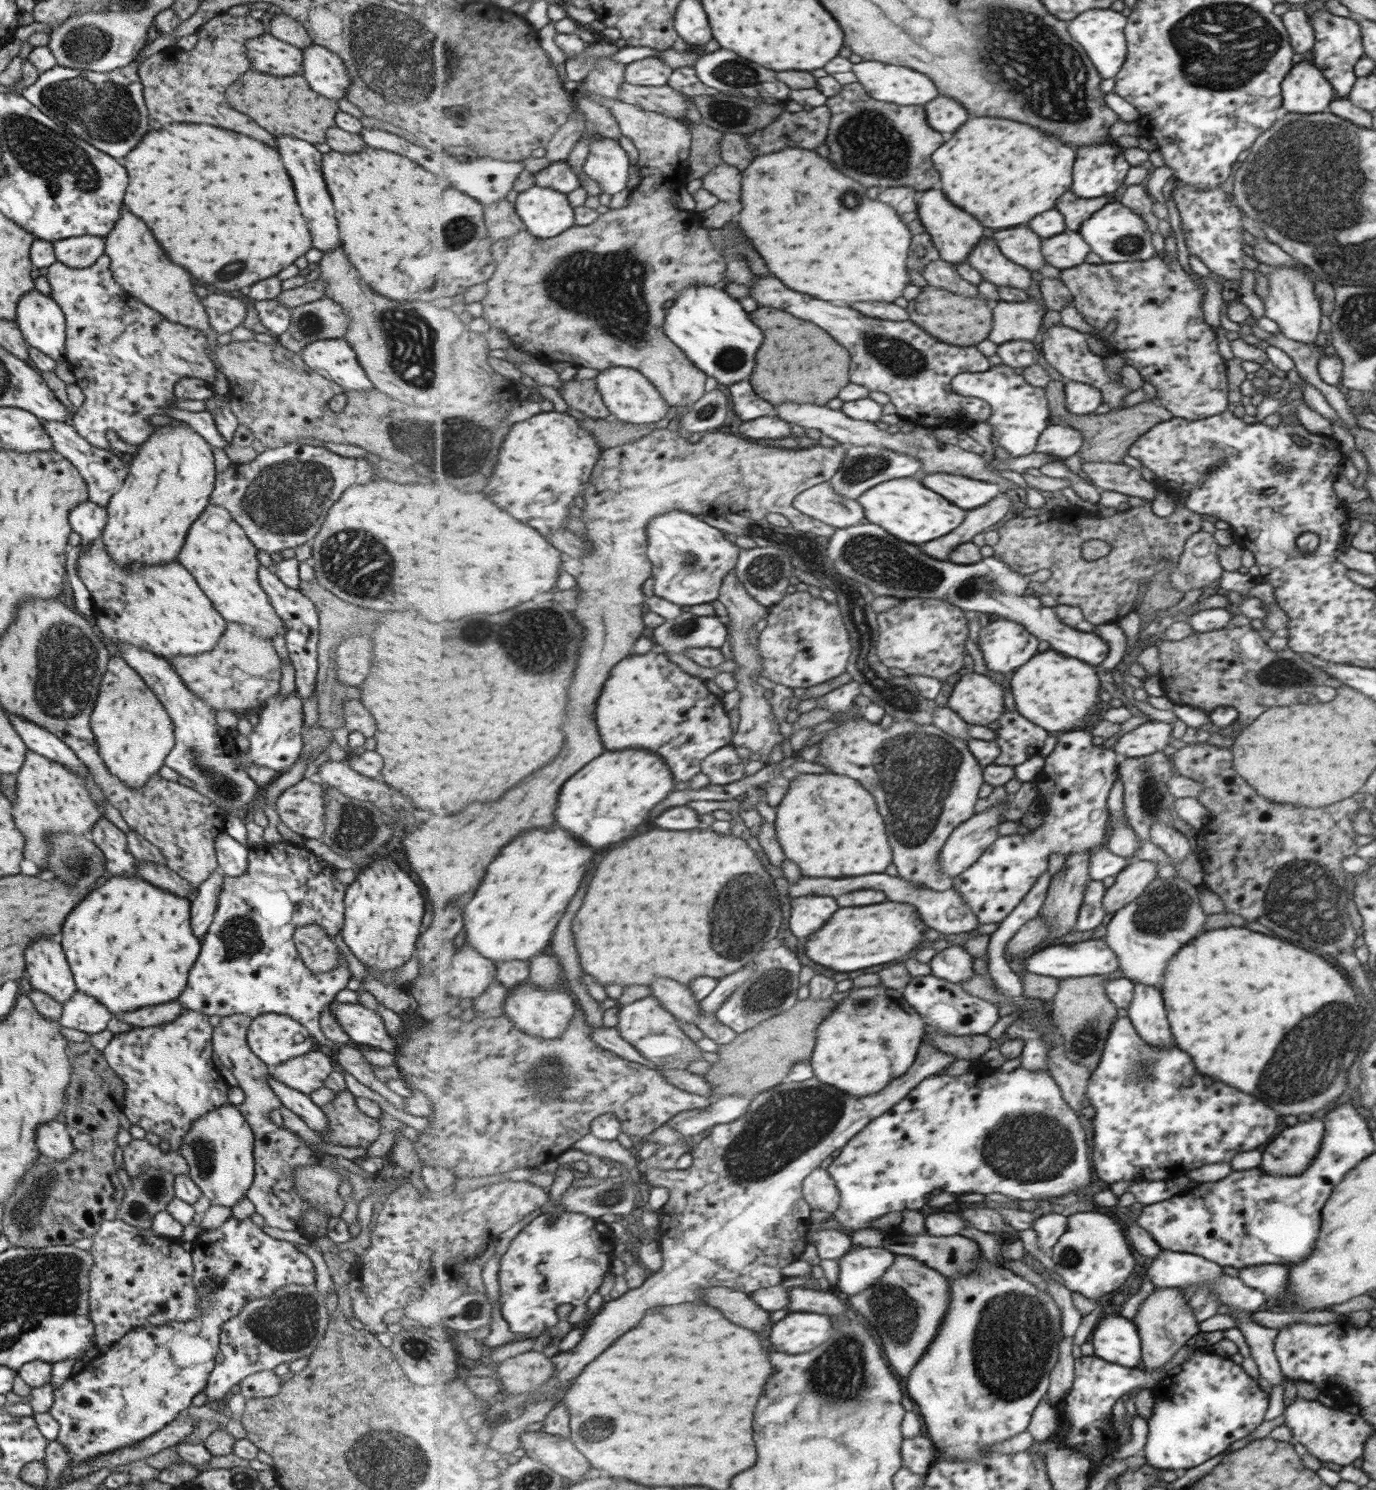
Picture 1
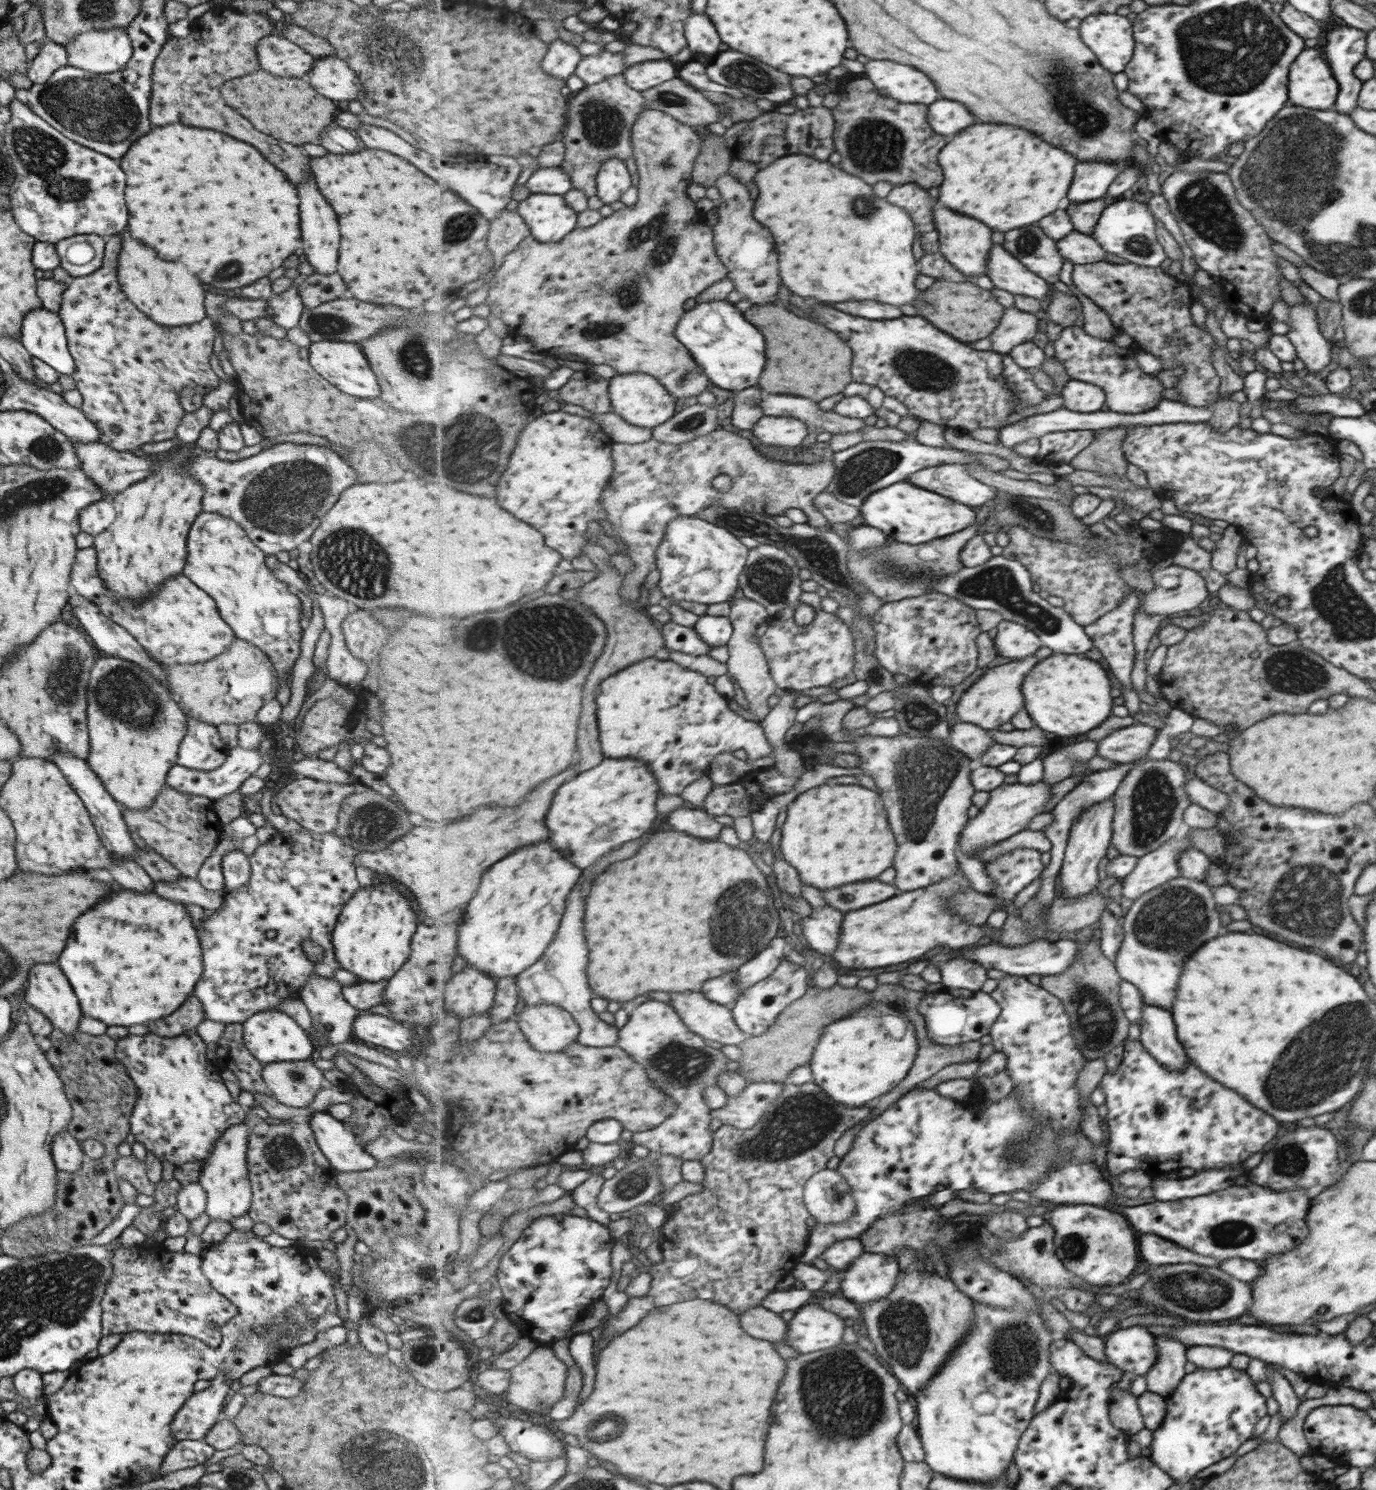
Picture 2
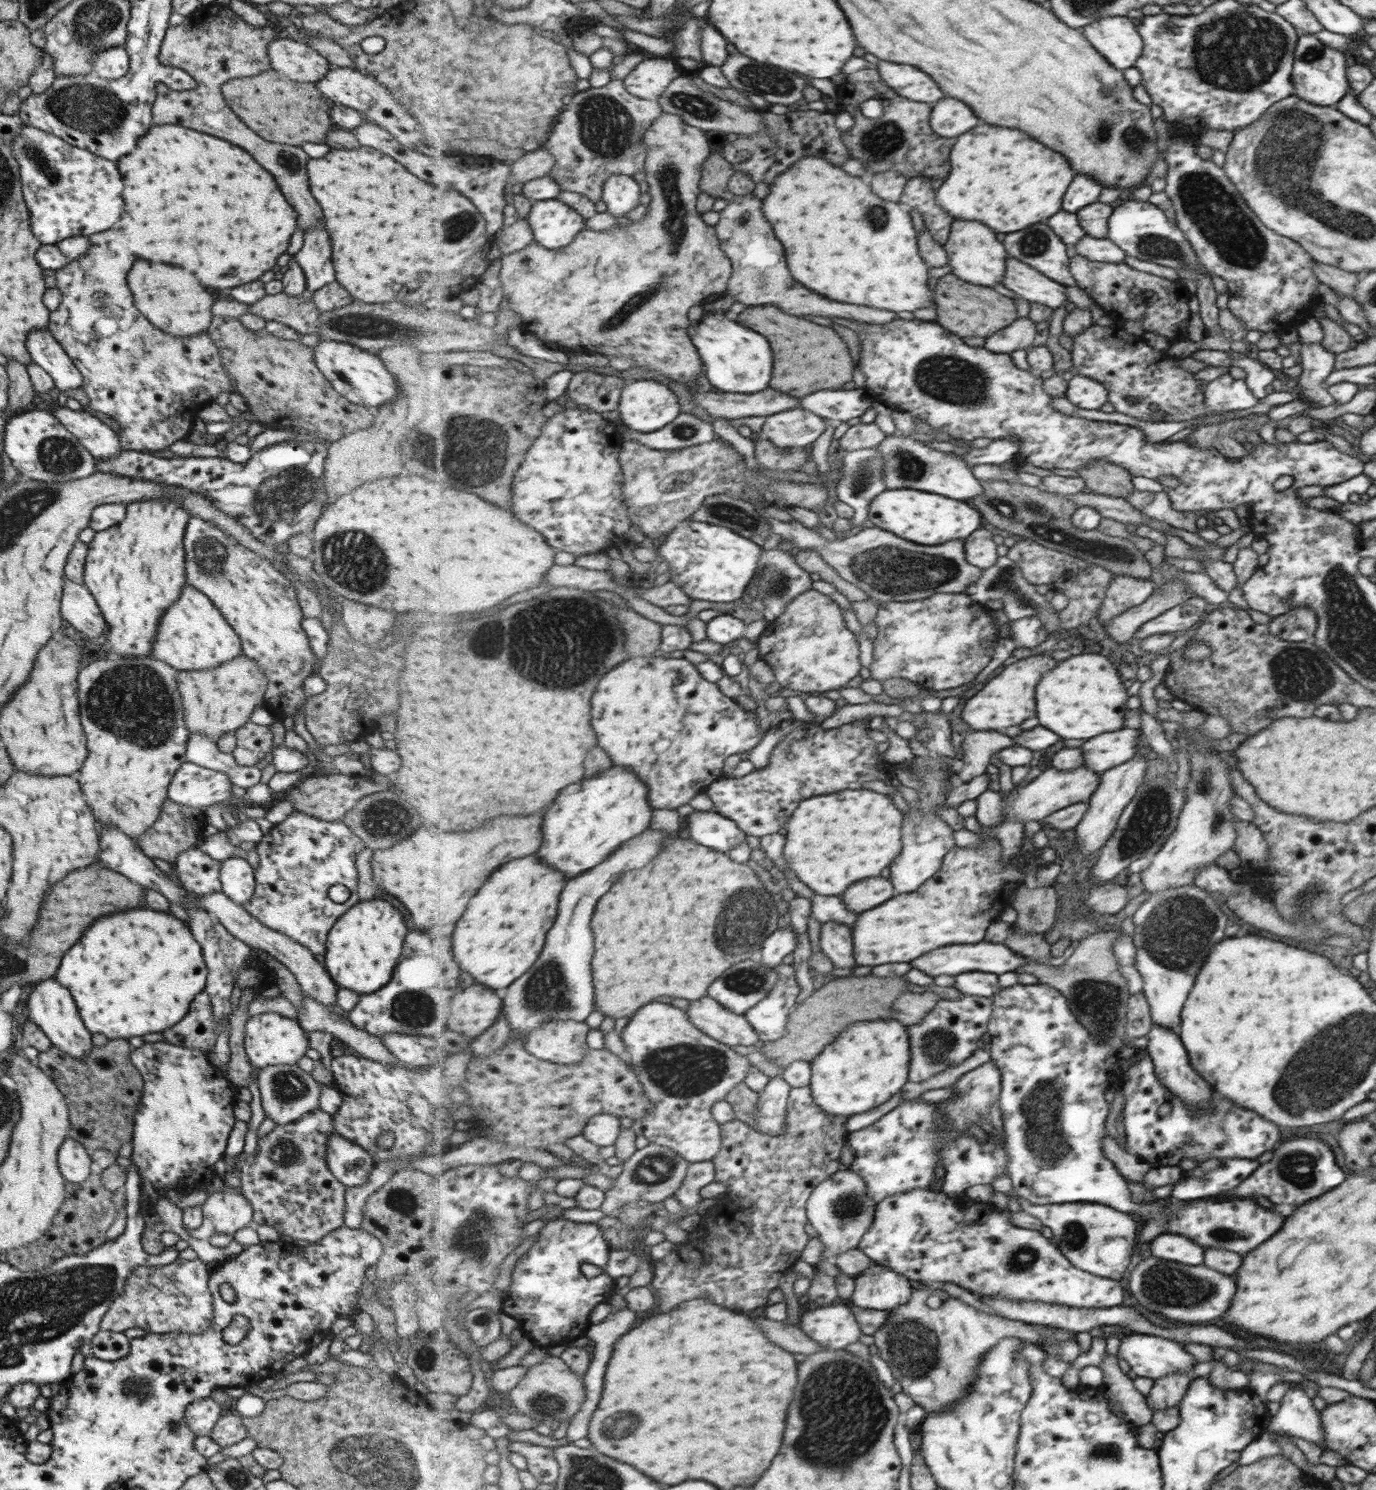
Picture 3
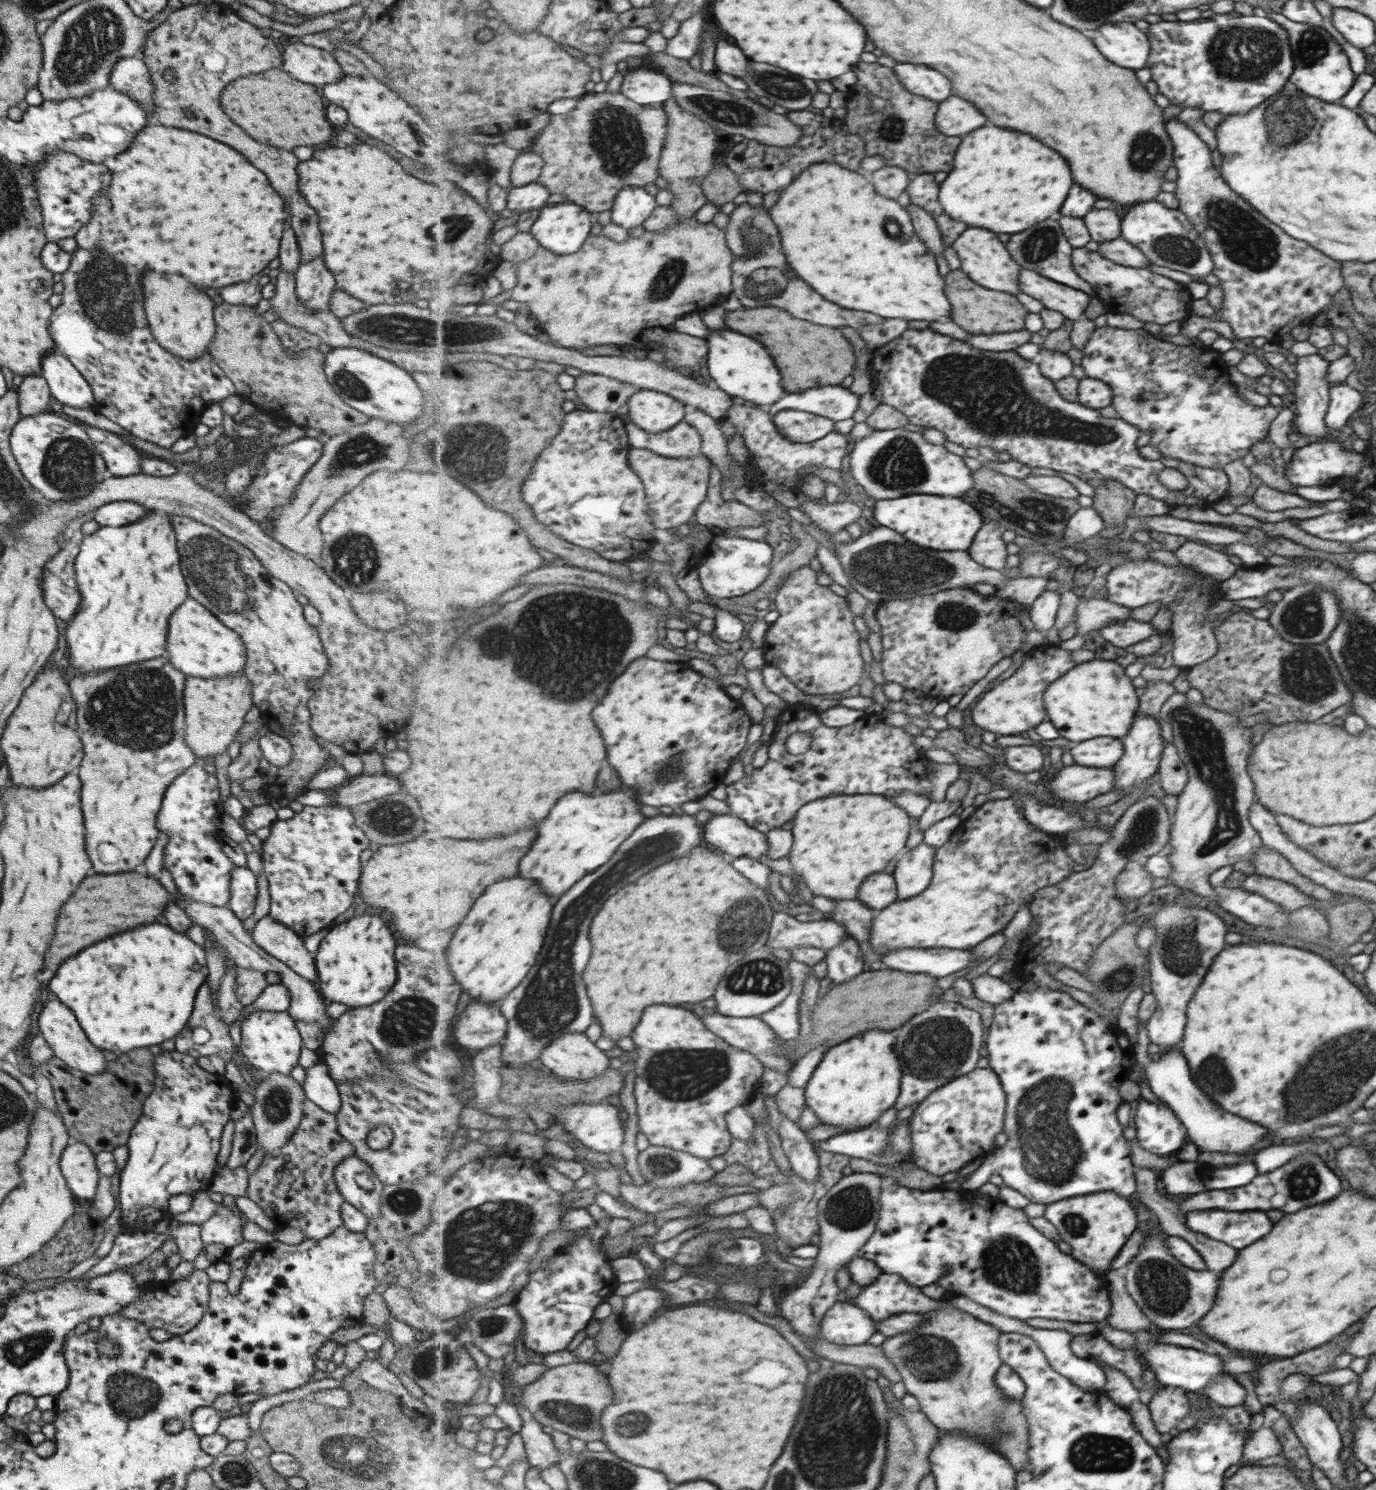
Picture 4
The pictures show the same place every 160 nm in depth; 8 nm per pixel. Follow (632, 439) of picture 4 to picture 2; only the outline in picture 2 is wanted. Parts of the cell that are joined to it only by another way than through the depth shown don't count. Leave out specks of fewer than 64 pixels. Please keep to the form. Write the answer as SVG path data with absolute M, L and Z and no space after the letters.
M715 402L708 405L695 403L679 411L670 421L656 426L653 439L679 444L709 434L719 428L717 425L718 408L720 406Z

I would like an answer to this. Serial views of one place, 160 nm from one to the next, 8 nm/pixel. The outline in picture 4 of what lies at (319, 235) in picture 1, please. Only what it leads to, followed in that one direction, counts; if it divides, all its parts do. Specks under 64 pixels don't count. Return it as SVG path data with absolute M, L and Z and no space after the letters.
M321 256L301 263L294 273L296 297L308 312L328 311L328 302L335 284L333 276L325 270Z

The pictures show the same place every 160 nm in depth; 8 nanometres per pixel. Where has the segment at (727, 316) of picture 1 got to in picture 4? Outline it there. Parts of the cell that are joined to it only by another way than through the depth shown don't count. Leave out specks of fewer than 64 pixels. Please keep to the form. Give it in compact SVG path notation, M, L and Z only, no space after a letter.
M729 328L713 330L708 329L706 341L709 345L708 372L721 390L727 391L734 397L744 398L748 404L768 409L783 396L783 378L775 360L767 352L767 348L739 332Z

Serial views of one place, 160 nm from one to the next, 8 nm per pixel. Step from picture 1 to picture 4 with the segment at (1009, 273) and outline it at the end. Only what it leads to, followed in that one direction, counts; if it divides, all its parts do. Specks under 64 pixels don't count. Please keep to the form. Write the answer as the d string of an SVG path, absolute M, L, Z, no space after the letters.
M1032 270L1022 272L1021 290L1024 294L1040 300L1045 307L1063 313L1067 319L1085 318L1085 308L1091 296L1071 286L1050 280Z

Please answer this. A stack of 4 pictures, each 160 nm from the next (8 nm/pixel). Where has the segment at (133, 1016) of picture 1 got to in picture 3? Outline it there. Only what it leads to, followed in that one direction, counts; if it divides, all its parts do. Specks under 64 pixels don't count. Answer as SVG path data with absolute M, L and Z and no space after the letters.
M202 990L198 992L190 1002L189 1008L183 1015L183 1018L172 1027L162 1030L160 1034L166 1043L172 1044L173 1046L196 1048L204 1054L209 1053L215 1042L217 1032L213 1031L212 1008L210 1007L210 1000L206 991Z

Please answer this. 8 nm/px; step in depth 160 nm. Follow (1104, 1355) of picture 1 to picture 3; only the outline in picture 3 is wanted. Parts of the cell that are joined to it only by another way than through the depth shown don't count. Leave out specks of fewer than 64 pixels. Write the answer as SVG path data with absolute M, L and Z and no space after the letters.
M1129 1330L1119 1339L1116 1356L1124 1359L1132 1377L1153 1380L1171 1373L1185 1373L1193 1378L1192 1368L1197 1363L1181 1343Z

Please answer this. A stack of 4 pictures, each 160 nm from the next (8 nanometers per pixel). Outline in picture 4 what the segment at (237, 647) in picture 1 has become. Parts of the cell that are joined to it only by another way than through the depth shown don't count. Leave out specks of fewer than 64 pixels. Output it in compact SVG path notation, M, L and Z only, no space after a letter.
M241 673L230 677L199 678L186 676L182 690L184 708L184 743L189 747L195 758L213 758L227 751L233 735L243 725L245 714L251 709L251 685L248 678Z

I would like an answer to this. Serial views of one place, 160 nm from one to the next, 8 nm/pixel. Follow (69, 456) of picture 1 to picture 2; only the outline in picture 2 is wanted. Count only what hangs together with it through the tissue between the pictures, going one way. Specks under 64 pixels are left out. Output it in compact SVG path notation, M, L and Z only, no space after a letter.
M71 441L71 443L79 461L79 468L87 475L87 478L90 478L99 487L99 490L102 490L106 499L121 492L123 489L127 489L127 486L142 481L146 476L158 469L158 463L155 458L142 455L139 452L119 452L113 450L110 446L101 444L99 441L88 443Z

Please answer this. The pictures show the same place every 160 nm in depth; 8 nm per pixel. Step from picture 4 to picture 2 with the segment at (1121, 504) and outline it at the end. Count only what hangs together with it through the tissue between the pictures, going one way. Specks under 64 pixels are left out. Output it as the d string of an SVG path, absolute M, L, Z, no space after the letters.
M1116 426L1099 429L1095 440L1070 463L1076 470L1100 472L1102 475L1119 475L1125 477L1125 467L1122 442L1128 427Z

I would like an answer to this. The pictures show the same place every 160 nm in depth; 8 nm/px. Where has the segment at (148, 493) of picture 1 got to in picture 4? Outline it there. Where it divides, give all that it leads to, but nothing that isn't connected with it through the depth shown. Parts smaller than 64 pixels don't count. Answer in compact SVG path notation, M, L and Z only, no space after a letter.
M151 511L131 524L101 526L93 533L83 535L73 564L80 607L74 618L64 626L64 637L61 639L65 643L65 652L69 654L69 668L75 670L73 674L127 666L165 655L168 618L187 598L175 533L165 514Z

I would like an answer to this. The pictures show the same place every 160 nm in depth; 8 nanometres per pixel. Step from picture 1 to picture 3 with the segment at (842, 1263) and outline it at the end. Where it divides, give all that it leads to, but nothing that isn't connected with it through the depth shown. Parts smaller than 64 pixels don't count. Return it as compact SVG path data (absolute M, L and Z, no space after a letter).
M875 1265L854 1278L853 1305L888 1312L907 1304L912 1290L909 1279L892 1268Z

